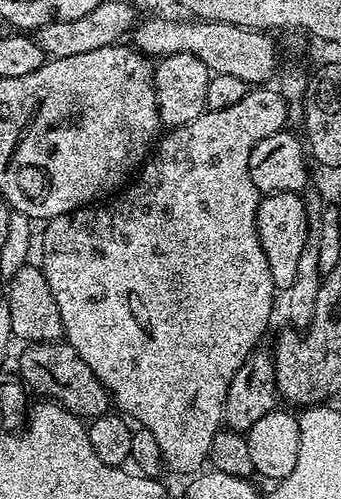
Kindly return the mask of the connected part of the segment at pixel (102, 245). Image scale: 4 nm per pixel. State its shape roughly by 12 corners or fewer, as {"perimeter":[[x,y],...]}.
{"perimeter":[[250,89],[44,223],[64,341],[209,462],[275,287]]}

